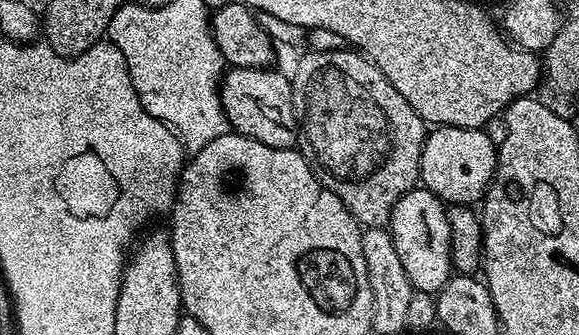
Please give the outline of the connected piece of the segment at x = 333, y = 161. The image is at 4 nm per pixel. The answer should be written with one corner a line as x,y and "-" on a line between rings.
345,47
336,51
310,51
306,55
307,57
299,59
298,66
295,67
294,73
292,72
294,103
295,106
300,107
300,152
322,185
331,189
344,203
344,207
348,207
348,211
354,216
354,220
358,222
359,226
367,229
381,229
389,226
390,216
396,203
409,189
415,188
419,184
422,176
422,148
428,132
427,122
423,121
420,115
416,115
416,111
412,111
408,99
404,99
404,95
400,95
400,91
396,91
396,87
392,87
392,83
388,83
388,79
375,67
374,62
361,52

